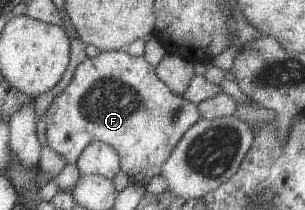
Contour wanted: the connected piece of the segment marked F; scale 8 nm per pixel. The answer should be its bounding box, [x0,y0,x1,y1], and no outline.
[45,50,201,187]

